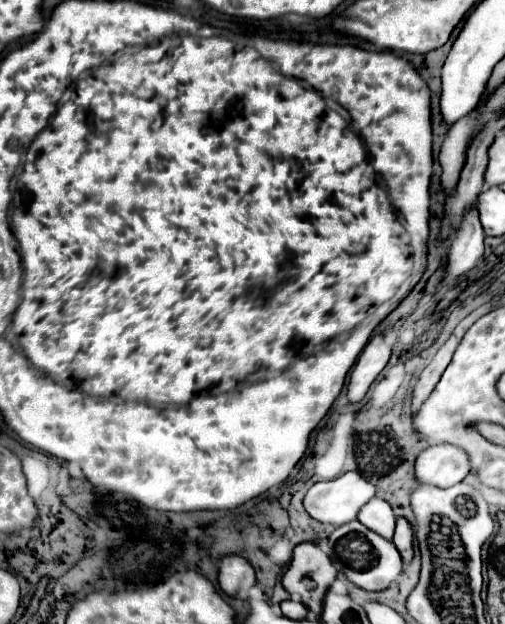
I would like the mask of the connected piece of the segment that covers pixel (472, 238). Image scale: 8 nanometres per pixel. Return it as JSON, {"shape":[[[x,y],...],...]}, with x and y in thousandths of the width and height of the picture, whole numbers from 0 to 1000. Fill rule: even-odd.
{"shape":[[[941,332],[941,338],[933,338],[925,351],[917,351],[917,364],[909,364],[909,377],[893,383],[881,447],[925,438],[941,425],[941,418],[956,412],[956,383],[960,383],[960,370],[956,361],[949,357],[949,338]]]}

